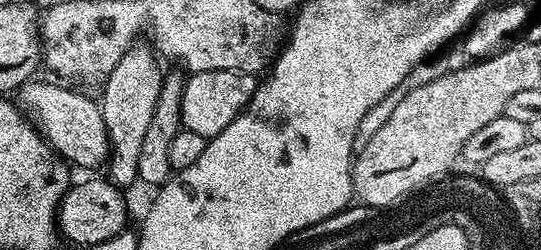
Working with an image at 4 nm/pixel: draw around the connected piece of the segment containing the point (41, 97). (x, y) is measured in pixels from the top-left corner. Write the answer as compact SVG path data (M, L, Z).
M30 80L23 83L16 94L16 100L19 109L34 123L41 131L43 138L50 144L58 154L60 154L71 165L84 168L86 172L96 172L100 167L102 169L109 163L110 158L110 140L108 138L107 125L104 124L104 116L101 105L80 93L73 87L55 82L38 82L39 80Z

